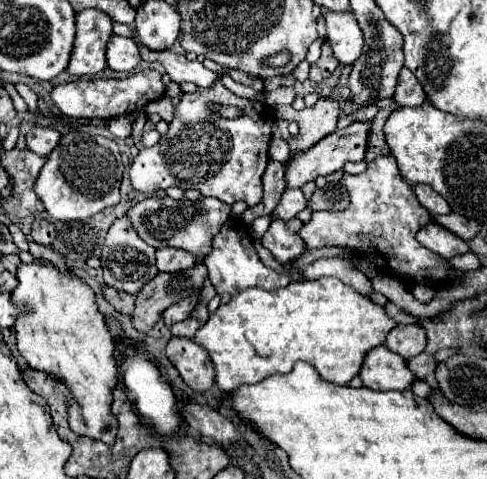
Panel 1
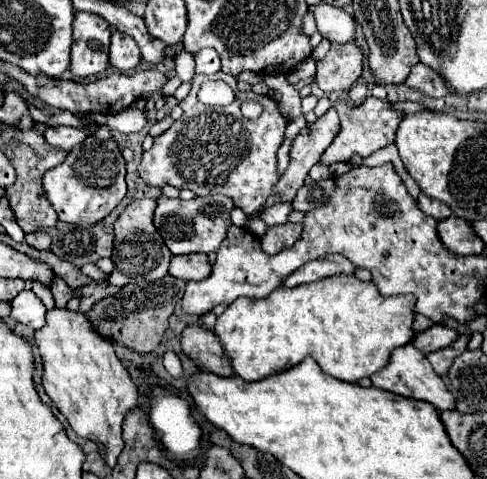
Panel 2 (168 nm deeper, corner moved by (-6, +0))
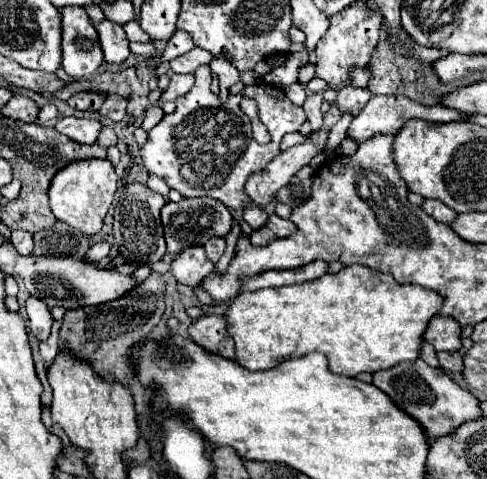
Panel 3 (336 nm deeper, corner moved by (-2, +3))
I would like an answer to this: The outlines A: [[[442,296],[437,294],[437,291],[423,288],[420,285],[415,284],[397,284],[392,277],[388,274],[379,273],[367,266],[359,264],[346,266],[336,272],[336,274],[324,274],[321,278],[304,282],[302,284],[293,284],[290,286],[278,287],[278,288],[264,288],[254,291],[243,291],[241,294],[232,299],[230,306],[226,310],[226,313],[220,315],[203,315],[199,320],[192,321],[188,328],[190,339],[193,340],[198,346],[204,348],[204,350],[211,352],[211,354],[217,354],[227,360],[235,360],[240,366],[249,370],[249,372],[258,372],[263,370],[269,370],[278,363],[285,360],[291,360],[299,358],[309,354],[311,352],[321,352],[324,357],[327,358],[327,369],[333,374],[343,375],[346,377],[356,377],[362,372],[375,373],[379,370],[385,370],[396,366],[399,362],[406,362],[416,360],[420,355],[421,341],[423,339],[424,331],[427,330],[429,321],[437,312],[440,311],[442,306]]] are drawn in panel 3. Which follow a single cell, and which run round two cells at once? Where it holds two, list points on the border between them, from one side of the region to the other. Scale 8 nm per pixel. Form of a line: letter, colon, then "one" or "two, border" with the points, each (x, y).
A: two, border (224, 315), (226, 331), (234, 343), (235, 359)

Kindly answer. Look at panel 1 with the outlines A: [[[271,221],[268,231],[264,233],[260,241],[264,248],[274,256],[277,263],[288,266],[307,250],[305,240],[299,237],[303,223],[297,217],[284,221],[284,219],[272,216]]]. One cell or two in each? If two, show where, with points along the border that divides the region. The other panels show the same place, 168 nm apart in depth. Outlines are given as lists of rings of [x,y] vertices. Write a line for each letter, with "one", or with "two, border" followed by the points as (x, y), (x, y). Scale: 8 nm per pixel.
A: one

